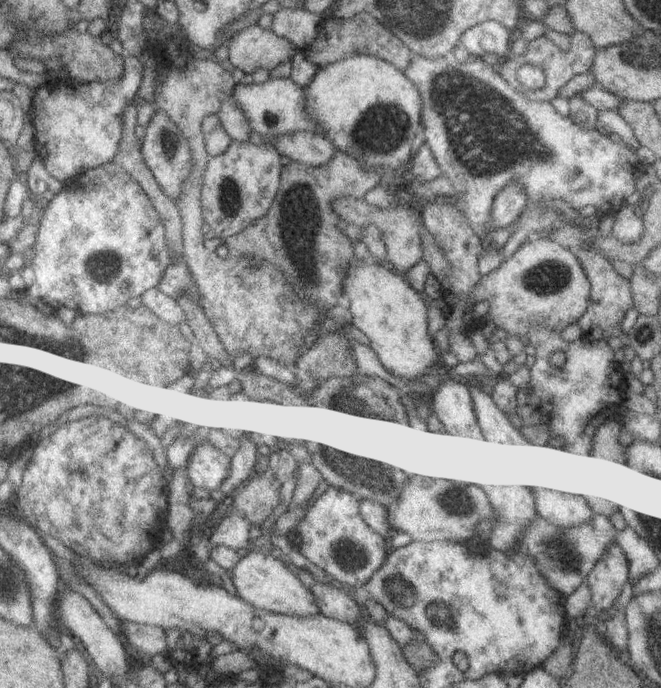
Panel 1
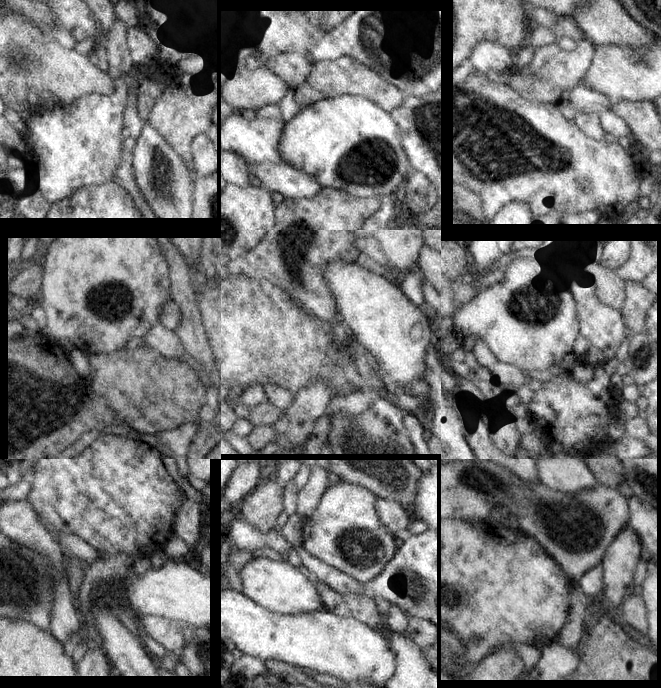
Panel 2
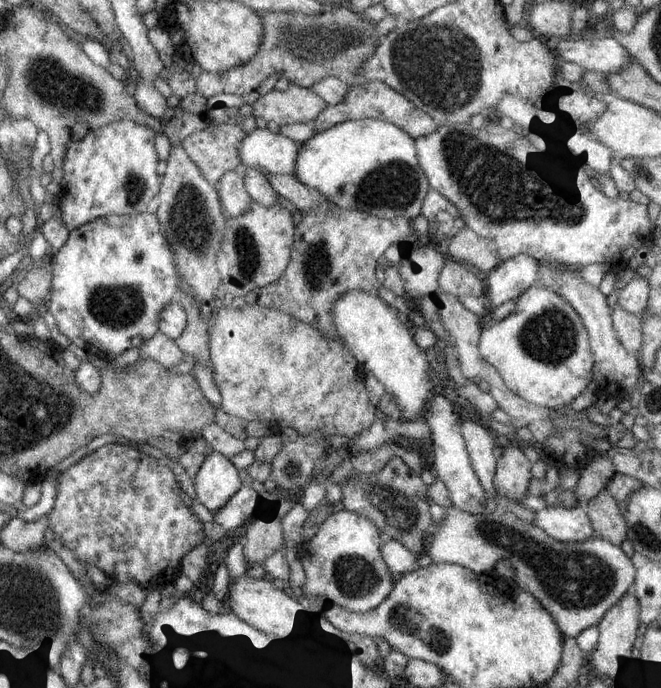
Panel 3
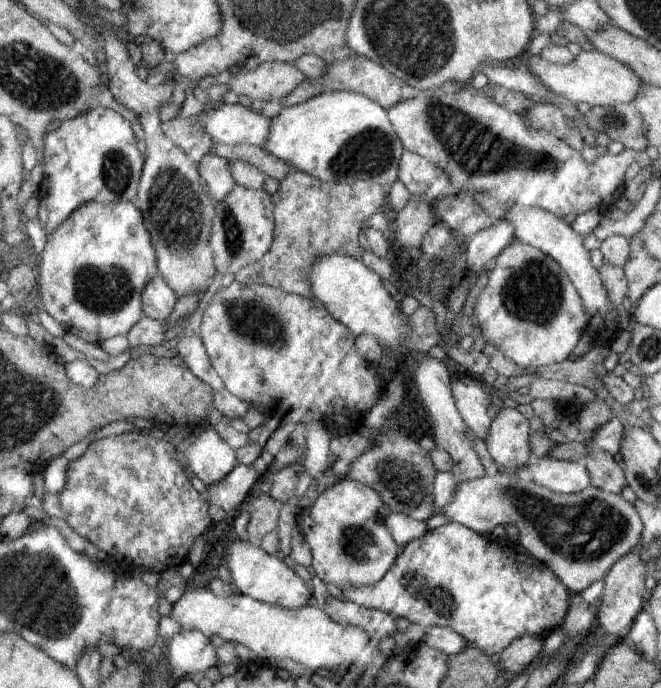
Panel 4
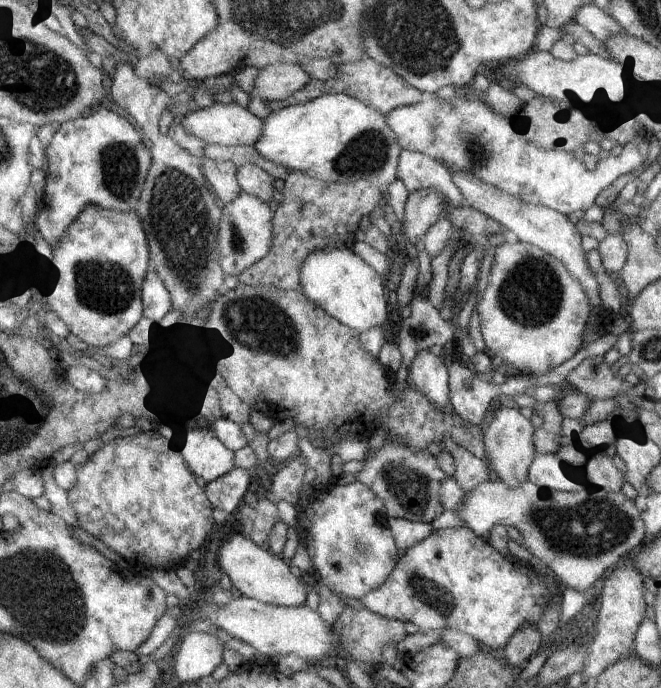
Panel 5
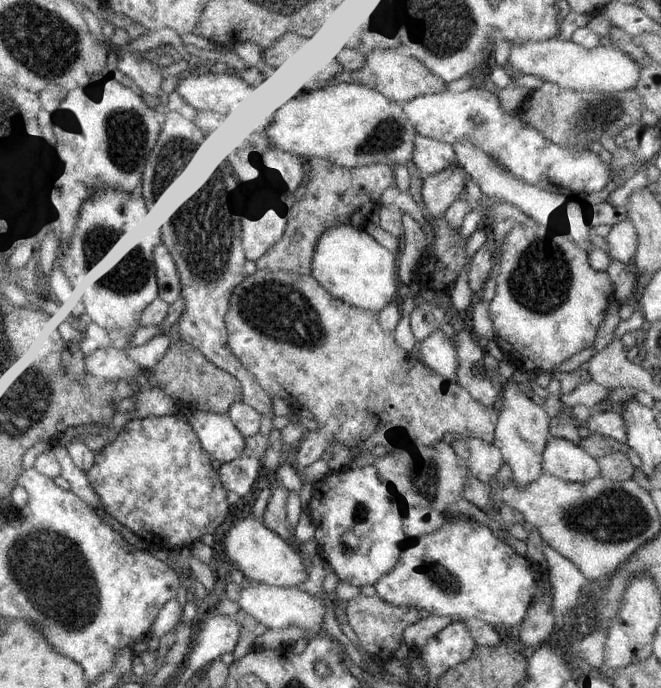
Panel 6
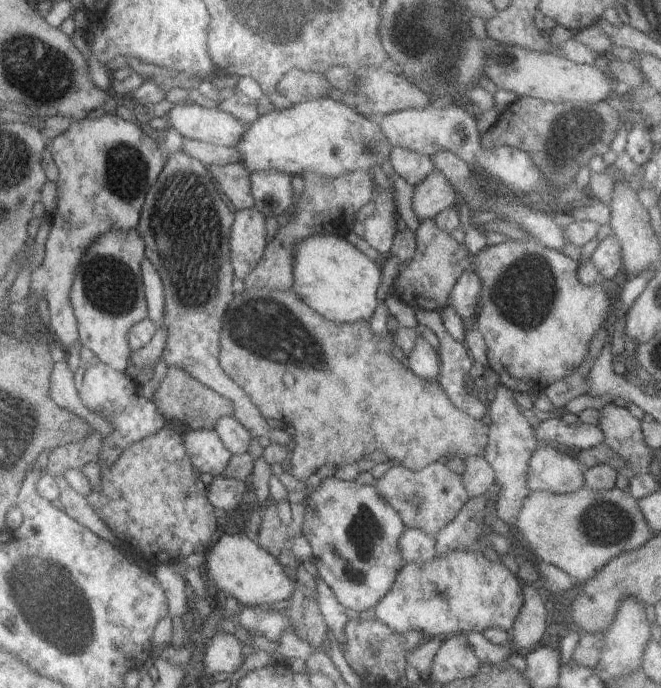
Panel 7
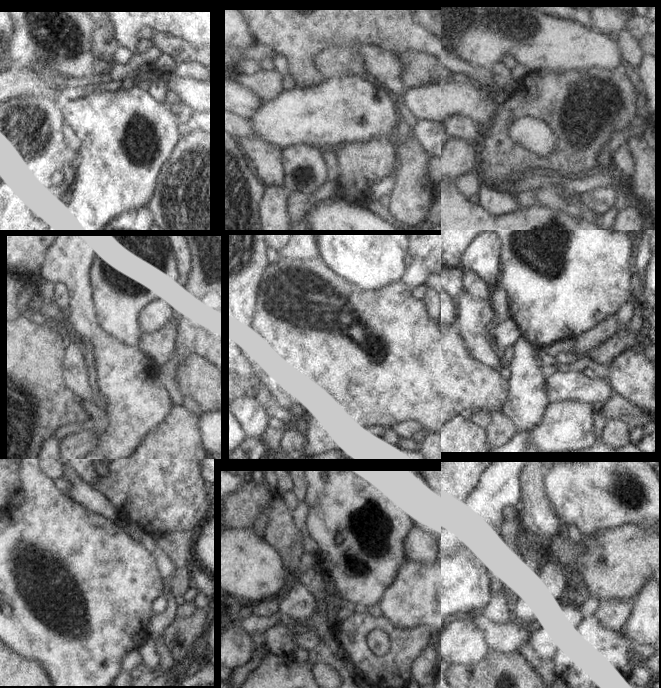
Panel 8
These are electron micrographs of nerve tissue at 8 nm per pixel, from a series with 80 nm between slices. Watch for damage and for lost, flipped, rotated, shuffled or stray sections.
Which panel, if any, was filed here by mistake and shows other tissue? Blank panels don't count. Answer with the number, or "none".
none

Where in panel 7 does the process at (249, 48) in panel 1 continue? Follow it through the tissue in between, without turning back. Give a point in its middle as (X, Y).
(300, 86)

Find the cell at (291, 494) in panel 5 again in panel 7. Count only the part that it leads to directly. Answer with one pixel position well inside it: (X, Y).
(337, 386)

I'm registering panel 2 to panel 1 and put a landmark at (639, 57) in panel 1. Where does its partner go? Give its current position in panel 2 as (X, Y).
(640, 55)

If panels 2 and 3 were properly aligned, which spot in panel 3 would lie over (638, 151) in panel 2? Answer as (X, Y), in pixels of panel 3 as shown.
(648, 208)

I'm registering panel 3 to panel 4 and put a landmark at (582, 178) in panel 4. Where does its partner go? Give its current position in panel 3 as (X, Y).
(603, 226)

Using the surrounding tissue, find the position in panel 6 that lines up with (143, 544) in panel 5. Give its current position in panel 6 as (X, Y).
(153, 526)

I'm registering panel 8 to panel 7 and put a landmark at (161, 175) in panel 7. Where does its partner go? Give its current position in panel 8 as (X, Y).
(174, 146)

